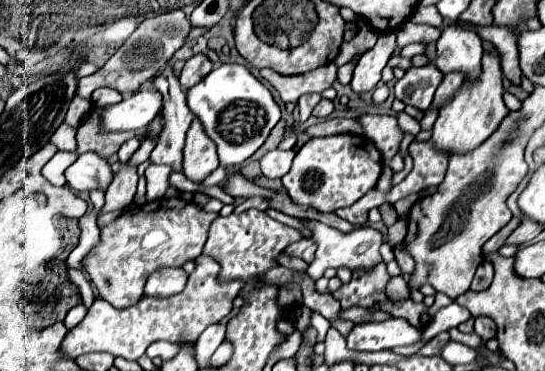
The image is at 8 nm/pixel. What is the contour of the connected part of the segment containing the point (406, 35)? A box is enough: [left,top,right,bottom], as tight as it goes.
[397,21,441,47]

